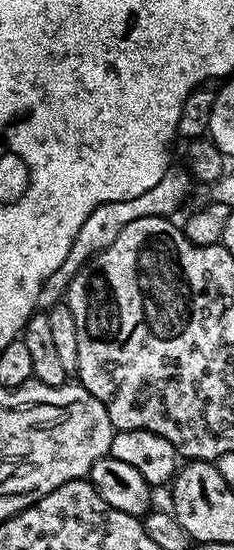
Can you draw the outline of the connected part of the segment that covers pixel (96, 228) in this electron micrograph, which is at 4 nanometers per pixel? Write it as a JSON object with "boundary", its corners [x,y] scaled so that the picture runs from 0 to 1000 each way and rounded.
{"boundary":[[[744,302],[701,316],[701,324],[684,324],[684,331],[667,331],[667,338],[650,338],[650,345],[598,353],[598,360],[410,375],[410,382],[376,389],[359,411],[342,411],[342,425],[308,433],[308,455],[291,455],[291,469],[274,469],[274,478],[239,489],[239,498],[222,498],[222,505],[188,513],[171,527],[162,560],[209,564],[252,551],[278,540],[308,505],[350,489],[350,482],[393,471],[415,458],[440,458],[462,447],[479,447],[479,440],[496,440],[513,418],[530,418],[547,404],[581,404],[581,396],[632,396],[637,393],[739,395],[748,391],[739,385],[791,367],[795,355],[812,349],[812,335],[821,336],[821,322],[808,311],[791,304]]]}

